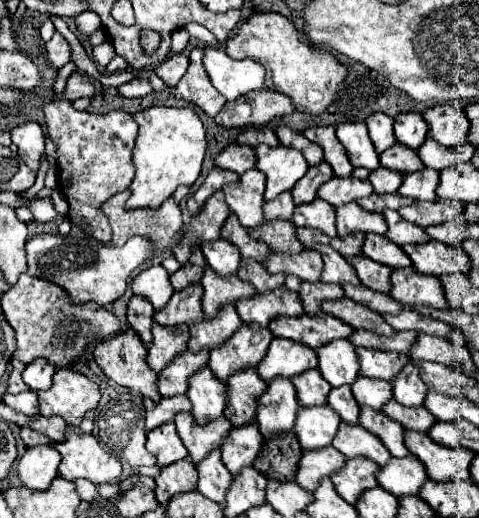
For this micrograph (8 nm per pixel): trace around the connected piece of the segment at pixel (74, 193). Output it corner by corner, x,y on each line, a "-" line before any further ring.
53,99
45,107
49,137
57,143
59,155
59,189
69,201
69,217
75,225
89,225
83,229
105,245
111,241
111,227
101,205
115,193
129,187
135,175
131,151
137,137
135,119
129,113
113,111
107,115
93,115
77,111
71,101

